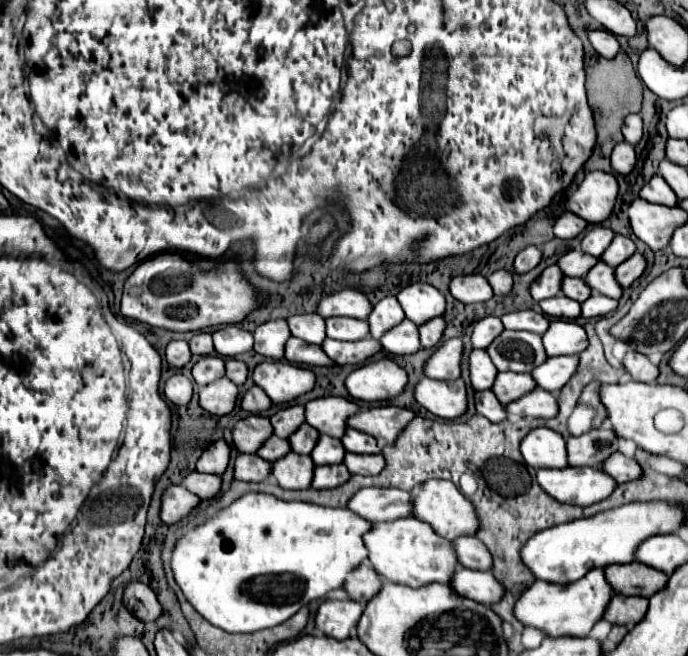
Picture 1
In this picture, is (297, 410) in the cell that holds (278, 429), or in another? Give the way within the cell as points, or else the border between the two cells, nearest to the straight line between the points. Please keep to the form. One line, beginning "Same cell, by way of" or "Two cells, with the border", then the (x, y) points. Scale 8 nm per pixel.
Same cell, by way of (291, 422)

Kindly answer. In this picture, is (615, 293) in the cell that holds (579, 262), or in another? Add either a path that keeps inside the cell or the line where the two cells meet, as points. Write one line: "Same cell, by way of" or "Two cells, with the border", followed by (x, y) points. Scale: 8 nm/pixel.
Two cells, with the border (583, 278), (589, 272), (589, 269), (593, 265), (596, 265), (600, 260)

